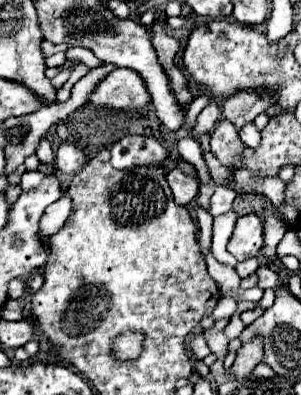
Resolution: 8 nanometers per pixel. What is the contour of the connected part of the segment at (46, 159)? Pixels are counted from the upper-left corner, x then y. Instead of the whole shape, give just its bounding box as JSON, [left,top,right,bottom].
[36,140,54,166]

